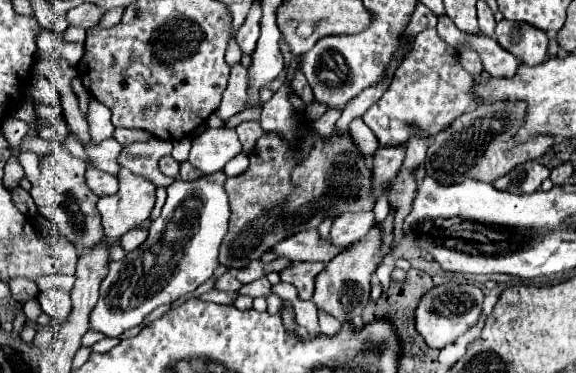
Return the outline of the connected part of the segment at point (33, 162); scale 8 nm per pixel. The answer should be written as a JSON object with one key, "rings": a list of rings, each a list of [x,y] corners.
{"rings":[[[18,149],[18,161],[20,161],[26,177],[30,179],[30,183],[36,185],[40,179],[40,157],[28,149]]]}

